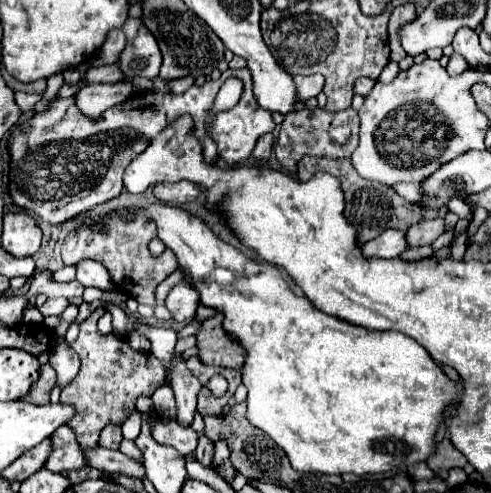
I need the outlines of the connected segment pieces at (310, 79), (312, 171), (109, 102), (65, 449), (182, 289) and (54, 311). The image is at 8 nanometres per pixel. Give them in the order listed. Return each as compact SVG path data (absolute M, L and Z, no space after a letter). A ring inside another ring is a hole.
M311 74L311 76L293 76L293 82L297 86L297 98L307 102L309 98L317 96L323 90L323 76Z
M305 156L299 162L299 178L307 180L313 178L317 172L329 172L341 182L341 190L345 194L345 218L351 220L353 228L357 230L357 246L377 238L389 228L395 230L407 230L409 226L417 224L421 218L443 218L447 214L447 208L441 210L425 210L419 208L417 204L413 206L411 202L405 202L399 194L393 192L391 186L385 186L381 182L369 182L357 174L357 170L351 166L349 158L315 158L315 156Z
M129 80L117 82L117 84L87 84L81 88L73 98L77 108L87 116L87 118L101 118L101 114L115 104L125 102L131 94L135 94L137 88Z
M61 426L53 436L53 452L45 464L45 468L53 472L69 472L69 470L81 470L87 466L85 452L77 444L73 428Z
M183 280L169 292L165 306L171 310L177 322L189 322L195 318L199 308L199 294L193 290L193 286L189 286L189 280Z
M53 298L53 300L47 300L39 310L43 316L59 316L67 306L69 306L67 298Z

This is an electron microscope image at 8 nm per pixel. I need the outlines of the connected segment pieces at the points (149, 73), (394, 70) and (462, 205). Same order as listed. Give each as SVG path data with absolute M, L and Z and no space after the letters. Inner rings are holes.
M145 26L139 28L139 34L133 40L133 44L121 52L119 64L121 64L125 78L133 78L133 76L155 78L155 76L159 76L161 52L159 52L157 40L153 38L153 34L149 34L149 30L145 30Z
M389 61L389 63L385 66L383 71L381 72L378 81L382 83L389 83L397 76L399 72L400 68L398 66L398 63Z
M453 197L449 204L447 205L449 211L456 213L459 218L473 218L473 215L470 212L470 208L468 204L466 204L463 200L459 197Z

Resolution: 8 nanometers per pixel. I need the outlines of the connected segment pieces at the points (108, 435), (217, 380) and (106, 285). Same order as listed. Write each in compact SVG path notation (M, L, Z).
M107 425L100 433L99 444L102 447L118 450L123 440L121 427L117 425Z
M215 374L208 382L207 387L215 397L221 397L227 391L228 384L223 376Z
M83 260L77 264L77 282L81 282L83 286L101 288L103 292L115 290L113 280L109 278L109 272L105 270L103 264L99 264L95 260Z

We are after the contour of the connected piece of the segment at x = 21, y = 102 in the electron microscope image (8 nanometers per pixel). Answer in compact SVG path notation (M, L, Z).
M15 92L15 100L17 100L17 106L23 110L23 112L33 112L35 104L39 102L39 94L25 94L25 92Z

